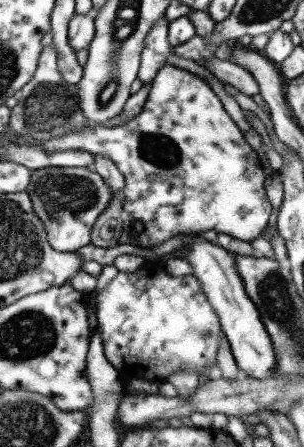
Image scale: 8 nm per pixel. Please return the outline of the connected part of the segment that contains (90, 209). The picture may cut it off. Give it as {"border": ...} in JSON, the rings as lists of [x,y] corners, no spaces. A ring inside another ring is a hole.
{"border":[[[45,167],[32,170],[30,184],[27,186],[26,193],[32,201],[35,215],[47,230],[47,240],[49,246],[55,251],[78,251],[91,244],[91,231],[97,223],[97,219],[107,211],[107,207],[113,201],[113,192],[105,180],[93,169],[85,167]]]}

